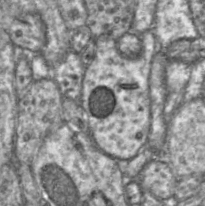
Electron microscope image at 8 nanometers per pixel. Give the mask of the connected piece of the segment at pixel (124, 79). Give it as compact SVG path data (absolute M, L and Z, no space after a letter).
M147 30L140 35L142 51L137 58L123 56L118 48L117 41L110 38L95 39L95 56L86 67L80 104L86 112L90 136L95 145L104 153L121 162L122 164L136 156L144 147L148 146L148 135L151 126L149 79L151 63L154 54L161 51L152 30Z

